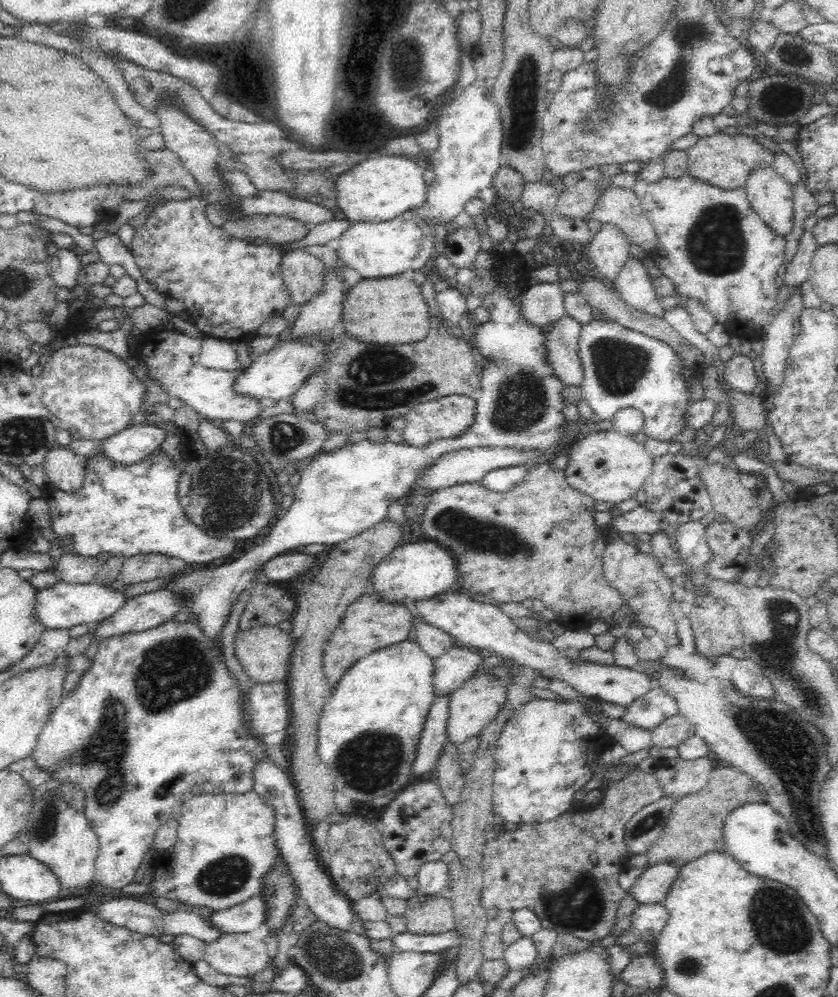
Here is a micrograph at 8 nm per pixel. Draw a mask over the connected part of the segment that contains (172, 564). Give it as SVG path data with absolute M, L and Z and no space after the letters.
M138 554L124 560L118 579L122 580L124 585L133 585L171 577L187 567L189 565L178 558L170 558L162 554Z

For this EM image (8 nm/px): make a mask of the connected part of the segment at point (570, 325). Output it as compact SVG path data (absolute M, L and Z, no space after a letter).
M566 314L547 330L545 345L548 356L545 360L553 366L555 378L564 386L580 386L583 382L577 347L582 325Z

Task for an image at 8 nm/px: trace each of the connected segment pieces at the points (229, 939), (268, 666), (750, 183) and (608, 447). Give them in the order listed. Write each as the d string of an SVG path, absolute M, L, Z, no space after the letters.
M224 934L207 943L203 959L230 976L254 976L270 966L266 943L248 934Z
M254 626L238 631L234 639L236 660L254 684L269 684L285 681L291 665L290 657L295 646L291 631L282 631L277 626Z
M770 165L757 166L743 186L752 209L774 231L786 236L792 232L794 215L793 185Z
M614 429L582 435L568 448L568 452L568 465L564 470L567 485L596 501L611 505L632 499L653 469L653 459L648 455L642 438L624 435Z

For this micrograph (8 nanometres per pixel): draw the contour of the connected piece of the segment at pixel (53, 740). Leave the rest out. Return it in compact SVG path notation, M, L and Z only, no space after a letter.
M170 620L154 628L134 633L114 634L97 643L98 652L92 658L90 668L83 674L80 684L70 694L65 693L59 705L52 711L49 721L43 726L31 759L36 766L51 772L51 780L63 784L75 784L84 791L83 813L92 826L92 831L98 835L99 851L95 860L95 888L122 888L134 882L134 876L142 864L144 854L152 848L151 844L162 824L172 819L174 808L179 805L182 794L191 792L195 784L210 782L216 788L222 788L224 794L244 794L253 790L253 770L255 764L264 756L264 749L256 739L257 733L250 735L242 723L242 696L236 680L224 664L223 651L220 644L215 644L203 630L192 622L175 622Z

